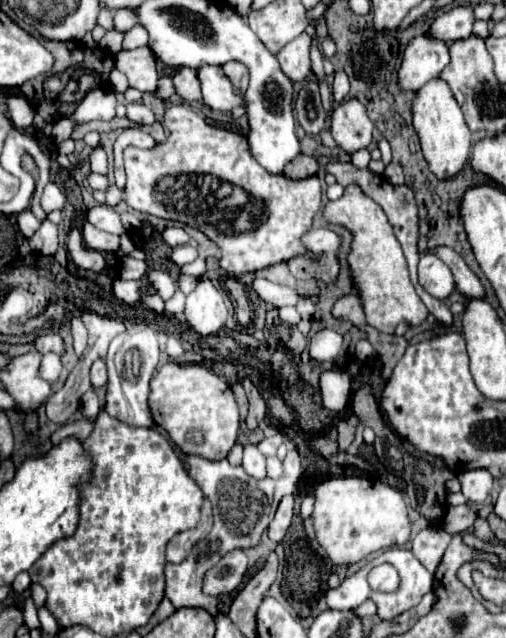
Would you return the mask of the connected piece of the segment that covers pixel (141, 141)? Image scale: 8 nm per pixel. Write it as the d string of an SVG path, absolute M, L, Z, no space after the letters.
M127 128L127 130L123 130L123 134L115 140L115 184L117 184L117 188L119 188L119 190L123 190L123 188L125 188L123 150L125 150L127 146L153 148L155 144L157 144L157 142L155 142L149 134L141 132L141 130L137 130L137 128Z

